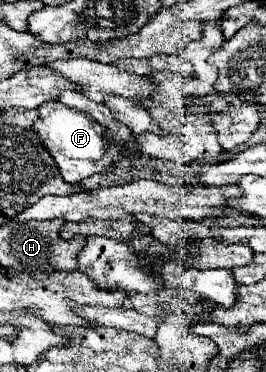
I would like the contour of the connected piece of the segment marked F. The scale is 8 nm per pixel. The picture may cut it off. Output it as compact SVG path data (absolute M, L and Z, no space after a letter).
M60 101L42 103L38 107L38 111L40 111L40 117L34 123L34 131L46 143L46 147L48 147L50 155L54 157L66 183L80 183L82 179L86 179L94 173L102 173L122 159L124 151L120 151L120 147L116 147L106 137L104 127L100 127L100 123L96 123L96 119L88 117L86 113L64 107Z

